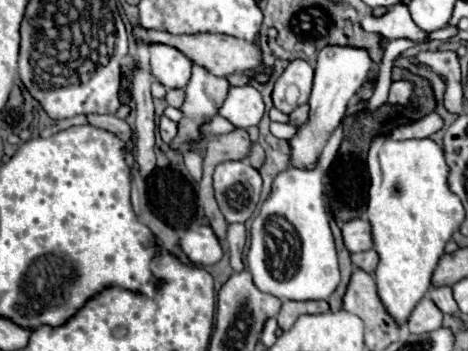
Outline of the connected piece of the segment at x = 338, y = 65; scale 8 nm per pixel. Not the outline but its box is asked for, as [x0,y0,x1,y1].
[288,45,372,171]

